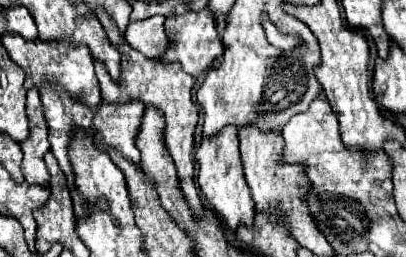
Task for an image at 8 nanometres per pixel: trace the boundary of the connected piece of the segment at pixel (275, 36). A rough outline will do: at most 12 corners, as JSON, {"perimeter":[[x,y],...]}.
{"perimeter":[[268,19],[264,29],[270,45],[292,51],[300,45],[296,37],[278,31]]}

